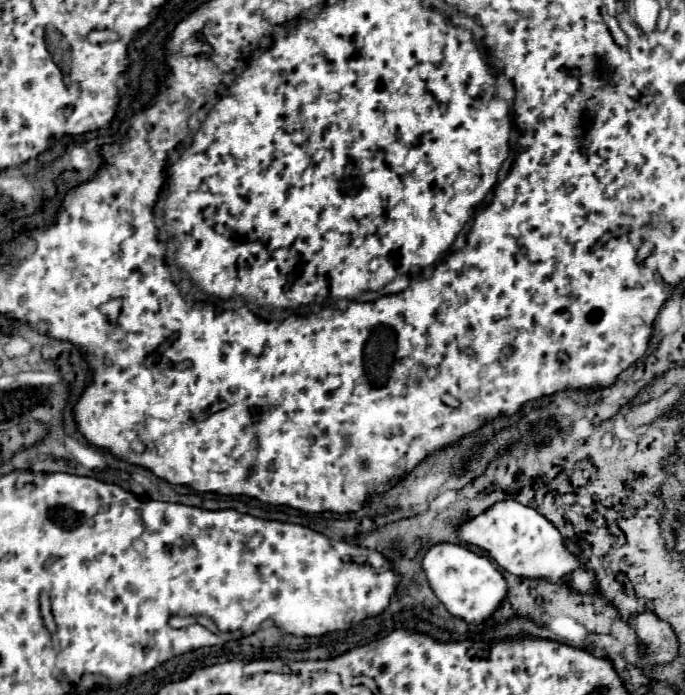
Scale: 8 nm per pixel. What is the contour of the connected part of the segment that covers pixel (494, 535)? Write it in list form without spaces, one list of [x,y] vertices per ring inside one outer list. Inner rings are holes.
[[[500,500],[482,514],[456,524],[454,528],[462,544],[478,546],[480,550],[488,552],[488,556],[510,574],[524,578],[548,578],[550,582],[558,582],[570,576],[572,586],[580,592],[590,592],[594,586],[594,574],[580,568],[578,560],[566,552],[560,532],[534,508],[516,500]]]

